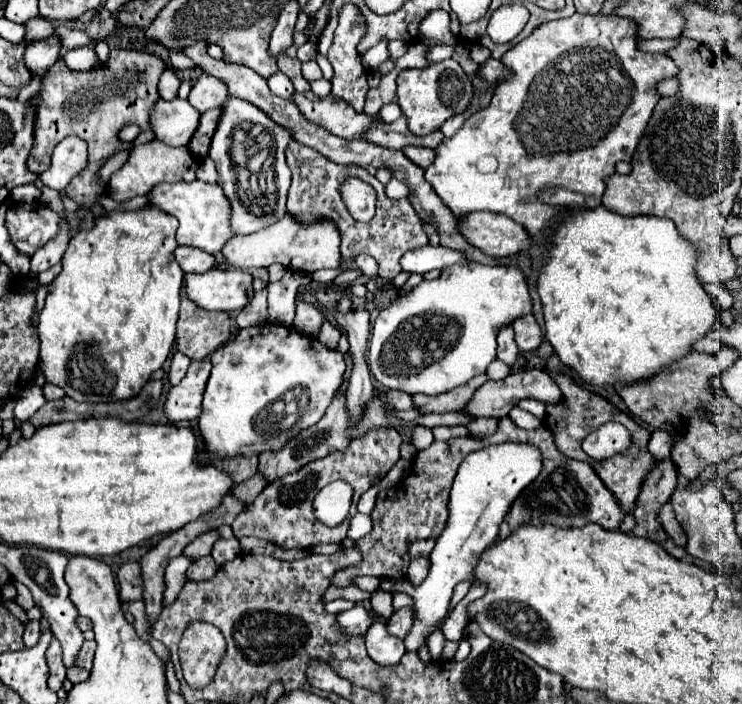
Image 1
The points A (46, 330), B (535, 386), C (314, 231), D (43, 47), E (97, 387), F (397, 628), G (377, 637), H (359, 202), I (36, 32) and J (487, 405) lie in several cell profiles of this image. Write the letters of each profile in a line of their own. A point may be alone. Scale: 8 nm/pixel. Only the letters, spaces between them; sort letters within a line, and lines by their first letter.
A E
B J
C
D
F
G
H
I

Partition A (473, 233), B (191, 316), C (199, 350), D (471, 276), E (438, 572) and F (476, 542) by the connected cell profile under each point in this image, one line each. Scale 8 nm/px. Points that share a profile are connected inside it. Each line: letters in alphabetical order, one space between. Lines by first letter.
A
B C
D
E F

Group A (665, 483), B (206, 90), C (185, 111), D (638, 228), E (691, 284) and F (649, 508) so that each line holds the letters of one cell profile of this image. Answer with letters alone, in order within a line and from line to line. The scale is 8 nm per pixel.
A F
B
C
D E

